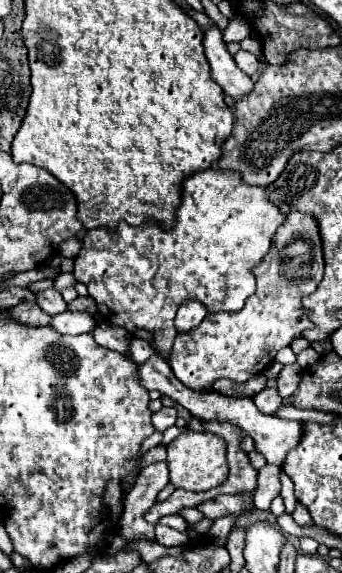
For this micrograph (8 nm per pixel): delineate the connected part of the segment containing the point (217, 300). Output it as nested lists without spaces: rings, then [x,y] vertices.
[[[202,169],[186,179],[182,205],[176,213],[176,225],[170,231],[164,231],[154,223],[142,227],[120,223],[114,233],[108,229],[88,231],[82,241],[82,249],[74,259],[74,277],[88,287],[88,293],[96,301],[104,319],[126,327],[134,337],[150,341],[154,349],[168,359],[174,343],[174,315],[178,305],[194,297],[202,301],[210,313],[240,311],[256,289],[250,269],[268,253],[274,231],[284,219],[286,215],[280,207],[270,203],[266,187],[244,183],[242,175],[234,169]]]

